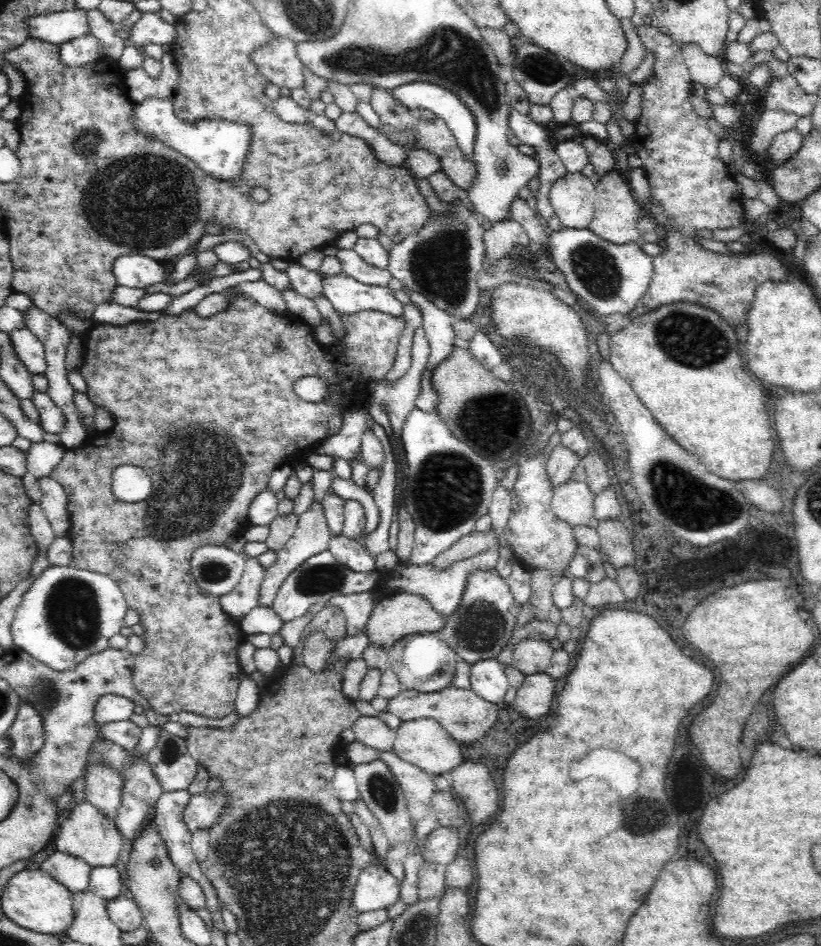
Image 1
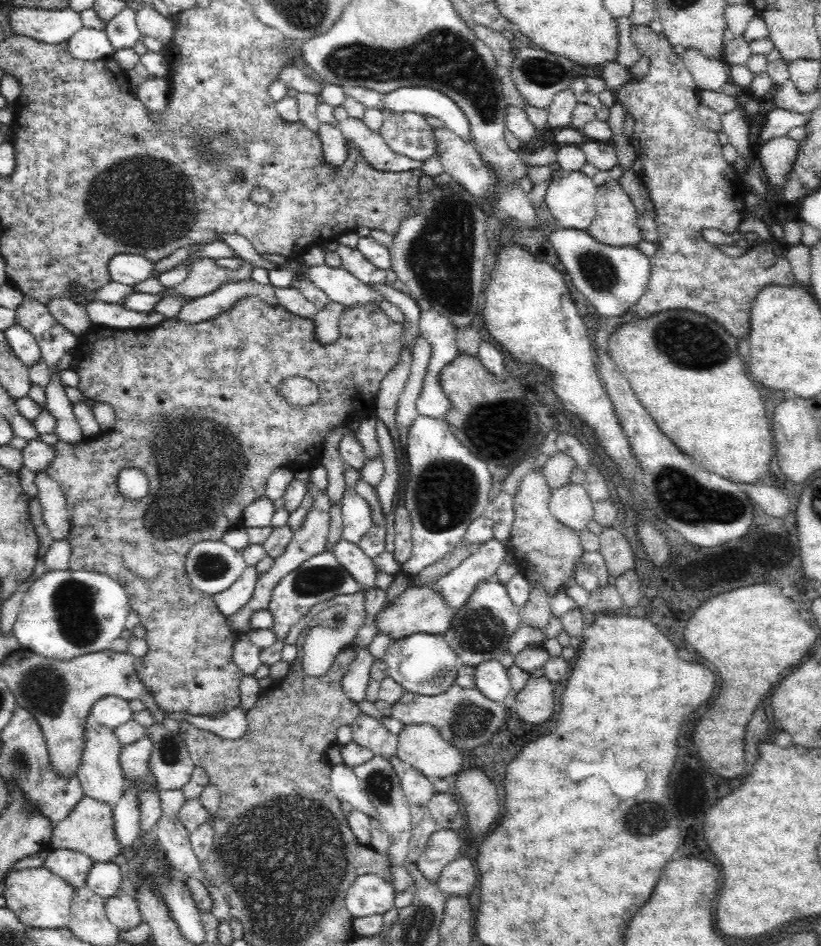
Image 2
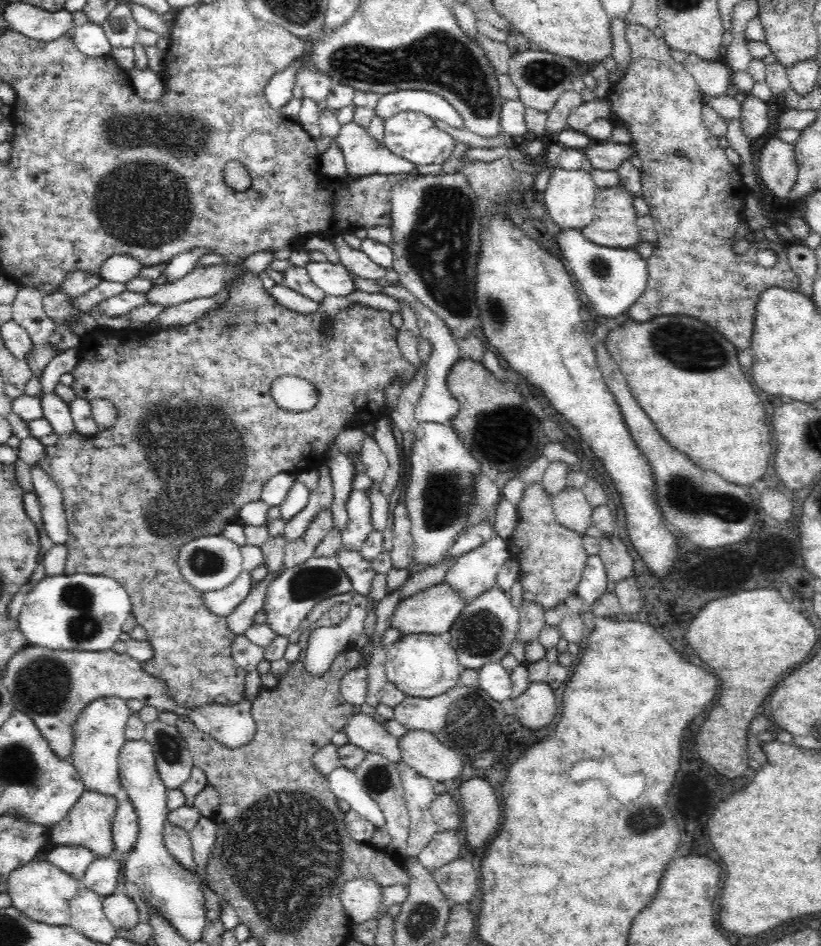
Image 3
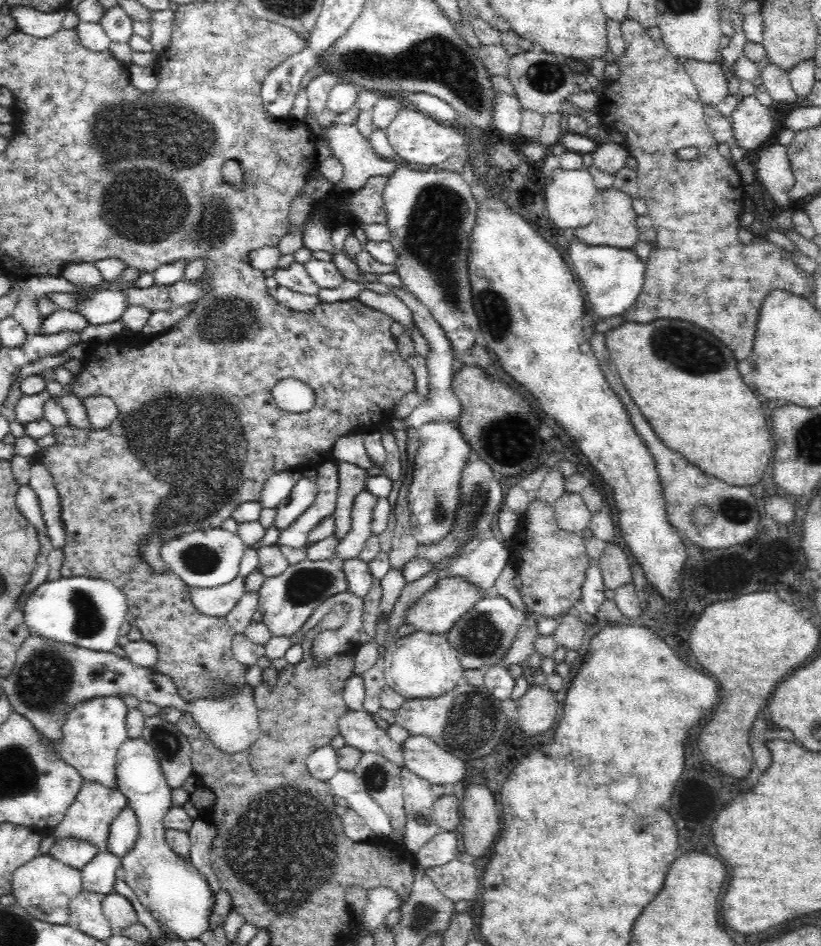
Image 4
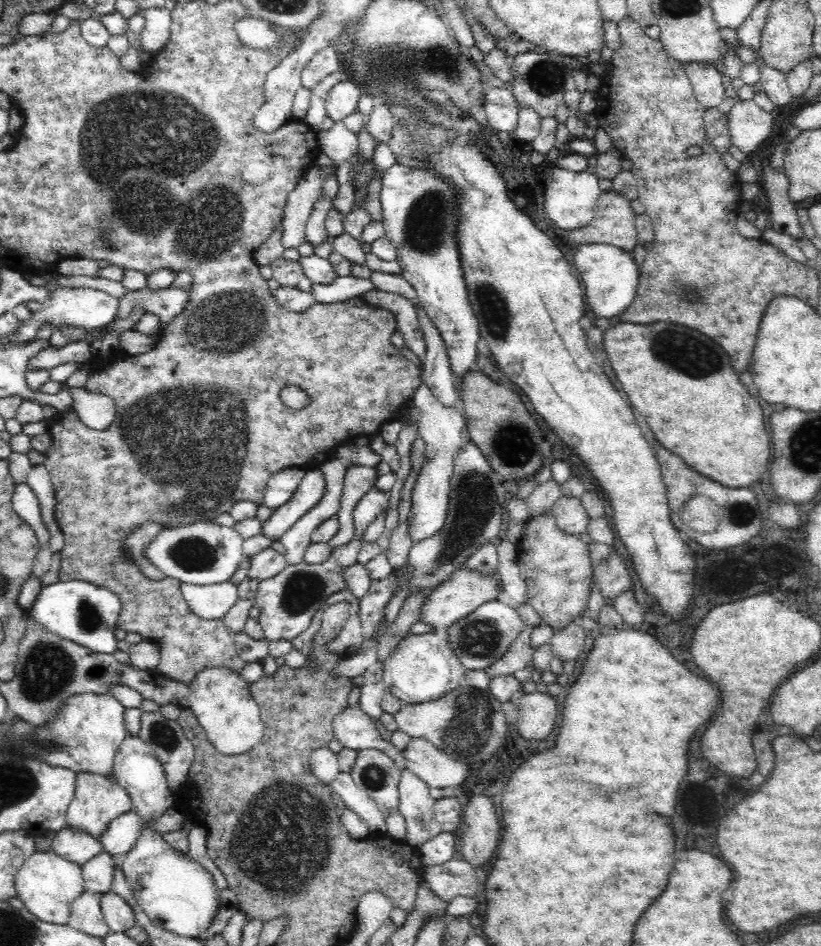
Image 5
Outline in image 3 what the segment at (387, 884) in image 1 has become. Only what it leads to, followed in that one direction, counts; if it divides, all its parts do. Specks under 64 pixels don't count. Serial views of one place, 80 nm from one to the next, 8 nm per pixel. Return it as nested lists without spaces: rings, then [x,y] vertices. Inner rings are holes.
[[[369,879],[342,887],[339,899],[353,924],[376,918],[381,909],[382,889],[384,887]]]

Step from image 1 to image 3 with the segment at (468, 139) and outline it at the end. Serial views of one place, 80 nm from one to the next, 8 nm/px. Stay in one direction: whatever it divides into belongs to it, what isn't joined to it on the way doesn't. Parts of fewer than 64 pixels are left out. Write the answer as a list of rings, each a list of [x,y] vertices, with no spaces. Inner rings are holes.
[[[424,90],[395,91],[379,95],[375,113],[382,120],[394,116],[399,112],[422,112],[433,120],[444,120],[448,126],[464,129],[465,120],[461,114],[439,94]]]

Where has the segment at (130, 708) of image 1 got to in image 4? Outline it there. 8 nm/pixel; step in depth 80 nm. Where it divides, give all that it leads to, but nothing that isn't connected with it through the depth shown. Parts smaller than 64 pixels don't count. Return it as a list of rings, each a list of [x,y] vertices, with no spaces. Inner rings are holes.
[[[91,697],[72,705],[64,717],[63,736],[58,742],[47,741],[47,750],[55,752],[60,759],[70,764],[84,781],[97,781],[98,784],[117,788],[117,752],[128,739],[126,717],[129,708],[122,697]]]

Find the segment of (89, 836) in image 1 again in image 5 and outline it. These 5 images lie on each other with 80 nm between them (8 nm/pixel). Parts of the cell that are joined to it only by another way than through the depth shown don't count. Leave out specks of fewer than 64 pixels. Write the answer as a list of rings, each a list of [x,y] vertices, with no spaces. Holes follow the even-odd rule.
[[[78,773],[75,794],[69,804],[63,827],[80,829],[98,839],[117,816],[133,810],[132,801],[124,788],[120,787],[114,776],[106,777],[98,773]]]

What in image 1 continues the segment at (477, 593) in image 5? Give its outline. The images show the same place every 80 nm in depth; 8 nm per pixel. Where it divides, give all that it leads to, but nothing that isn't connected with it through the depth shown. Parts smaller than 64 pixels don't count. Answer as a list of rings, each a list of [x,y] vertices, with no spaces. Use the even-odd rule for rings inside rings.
[[[395,593],[388,597],[384,596],[375,604],[374,610],[362,634],[368,637],[368,646],[373,645],[387,651],[397,640],[412,634],[425,634],[428,632],[441,631],[444,627],[445,618],[434,611],[432,605],[420,595],[414,593]]]

